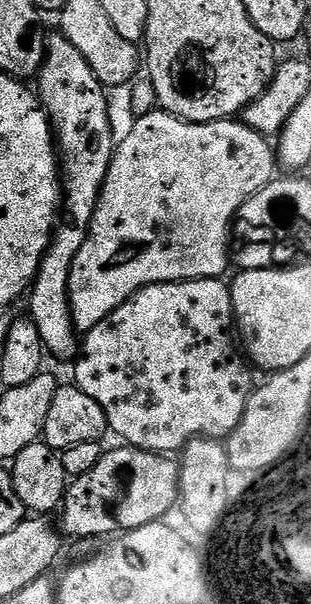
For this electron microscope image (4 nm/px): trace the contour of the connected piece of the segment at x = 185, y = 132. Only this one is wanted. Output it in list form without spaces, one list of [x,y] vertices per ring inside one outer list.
[[[153,110],[139,115],[131,126],[130,133],[126,137],[117,141],[114,156],[110,159],[108,174],[104,178],[102,193],[98,195],[98,209],[94,211],[94,217],[86,230],[84,246],[76,254],[76,258],[70,267],[70,281],[68,290],[70,291],[70,315],[76,321],[76,328],[79,333],[85,334],[112,310],[124,306],[128,298],[132,298],[142,288],[147,288],[153,284],[171,284],[177,280],[212,280],[225,277],[226,267],[232,264],[232,252],[230,256],[230,223],[235,223],[238,209],[246,205],[246,200],[252,198],[264,186],[268,186],[270,181],[275,179],[276,172],[276,152],[271,141],[262,136],[254,128],[250,128],[241,119],[231,118],[229,120],[217,120],[216,122],[204,122],[203,124],[193,124],[187,120],[181,120],[179,116],[173,116],[170,112]]]

